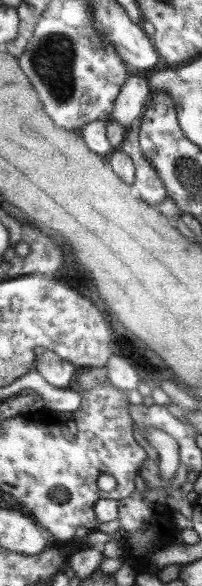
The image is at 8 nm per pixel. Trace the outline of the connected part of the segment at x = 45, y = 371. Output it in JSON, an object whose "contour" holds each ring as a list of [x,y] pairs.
{"contour":[[[47,349],[34,358],[33,367],[49,384],[59,388],[70,388],[78,373],[74,365]]]}

